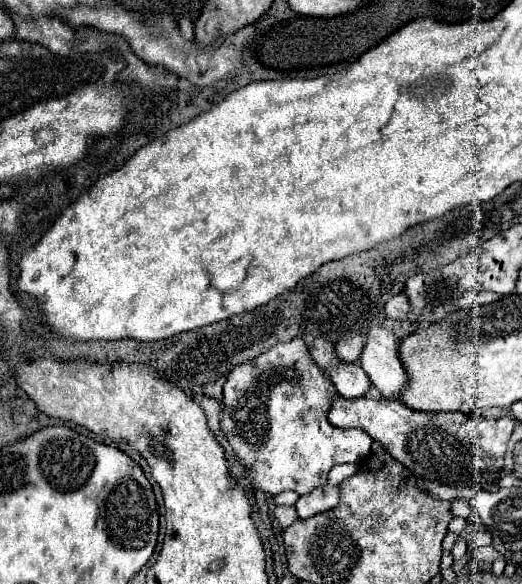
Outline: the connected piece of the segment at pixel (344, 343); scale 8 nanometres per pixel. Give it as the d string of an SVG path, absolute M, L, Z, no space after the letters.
M353 335L353 337L341 339L337 343L337 357L343 359L343 361L347 361L347 363L353 363L355 359L361 357L365 341L367 341L365 335Z

